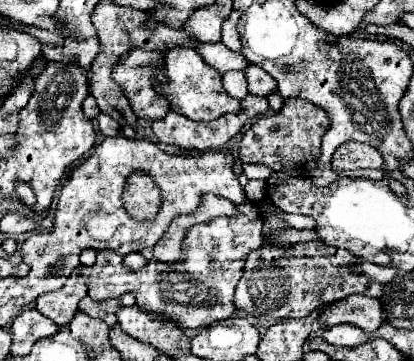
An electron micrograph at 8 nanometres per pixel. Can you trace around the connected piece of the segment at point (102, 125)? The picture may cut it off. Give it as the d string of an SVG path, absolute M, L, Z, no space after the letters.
M100 113L98 117L96 117L96 123L98 123L98 129L100 129L100 133L102 135L118 135L118 123L114 123L112 119L110 119L110 115L106 115L106 113Z

